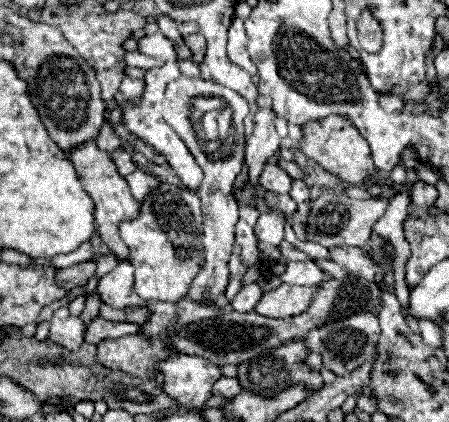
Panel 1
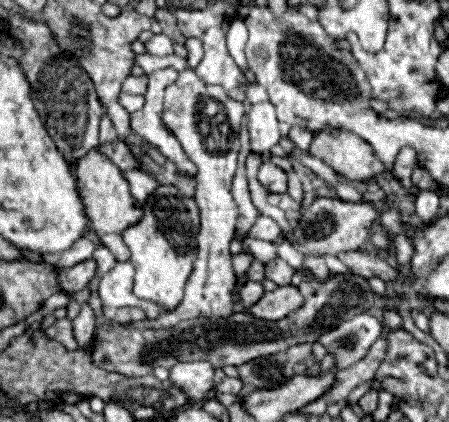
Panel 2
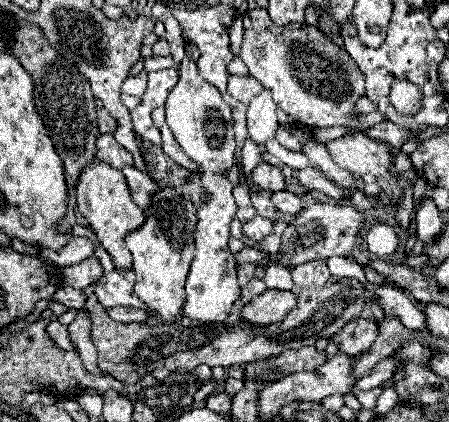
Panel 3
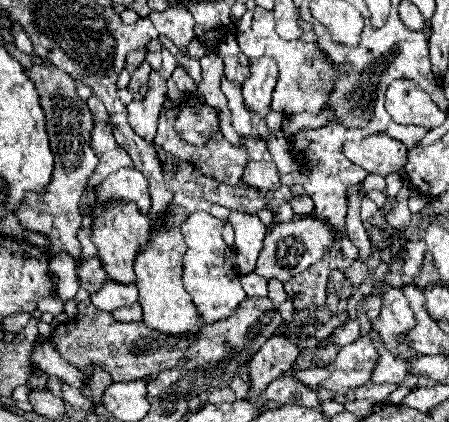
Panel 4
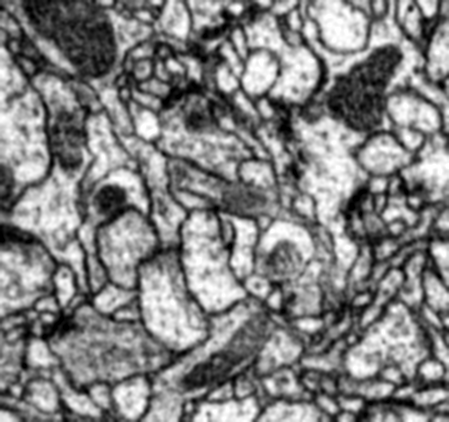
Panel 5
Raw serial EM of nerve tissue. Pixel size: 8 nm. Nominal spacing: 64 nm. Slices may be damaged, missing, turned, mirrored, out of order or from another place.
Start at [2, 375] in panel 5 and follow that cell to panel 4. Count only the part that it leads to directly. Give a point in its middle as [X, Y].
[10, 364]

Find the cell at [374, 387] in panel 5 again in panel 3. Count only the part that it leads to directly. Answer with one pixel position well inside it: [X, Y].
[367, 399]

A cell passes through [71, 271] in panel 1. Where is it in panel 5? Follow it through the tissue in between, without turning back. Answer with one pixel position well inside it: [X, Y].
[98, 275]

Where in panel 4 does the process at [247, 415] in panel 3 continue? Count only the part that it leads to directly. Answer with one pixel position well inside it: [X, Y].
[278, 356]

